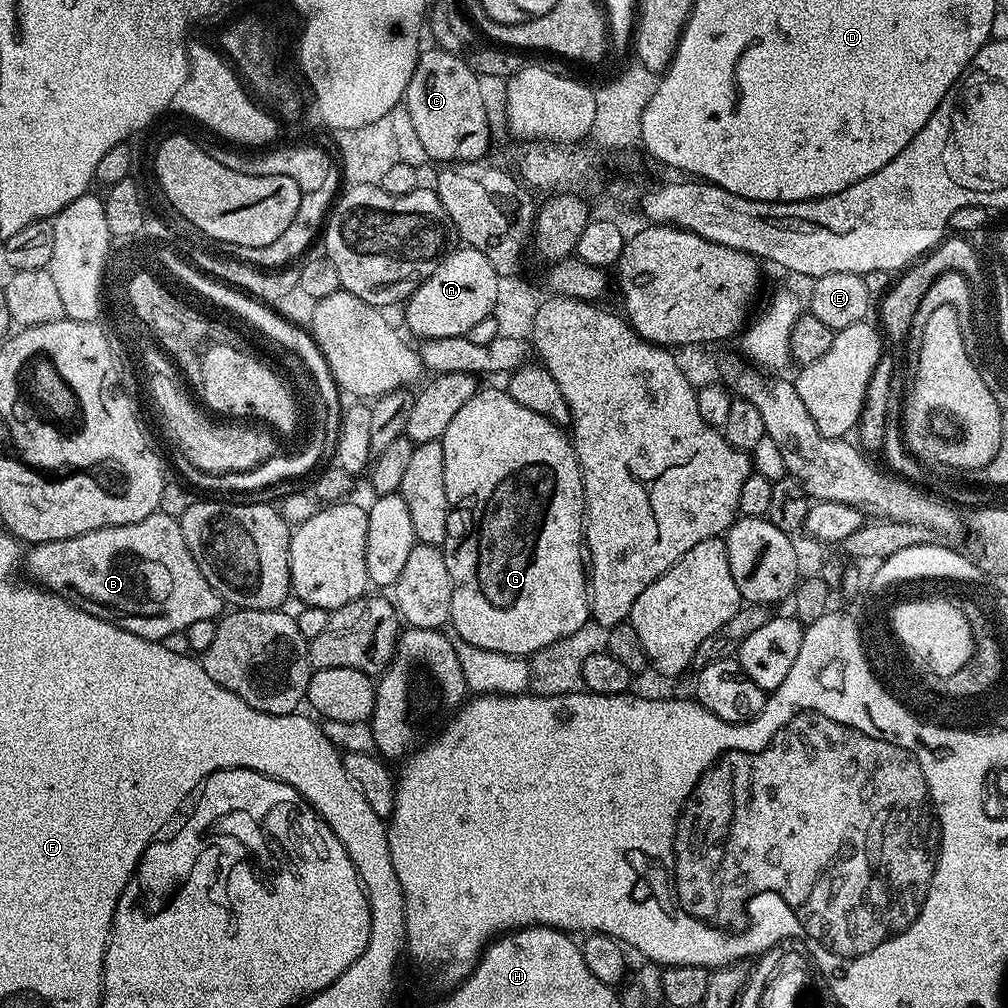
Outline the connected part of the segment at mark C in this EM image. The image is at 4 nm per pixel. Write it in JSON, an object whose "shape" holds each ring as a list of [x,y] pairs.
{"shape":[[[437,46],[421,51],[416,58],[414,74],[410,74],[410,82],[404,91],[403,102],[409,107],[411,123],[415,127],[419,141],[426,150],[429,161],[440,160],[441,165],[461,164],[471,160],[483,161],[492,144],[492,128],[488,125],[488,104],[484,101],[484,92],[480,89],[482,83],[463,55],[447,52]]]}

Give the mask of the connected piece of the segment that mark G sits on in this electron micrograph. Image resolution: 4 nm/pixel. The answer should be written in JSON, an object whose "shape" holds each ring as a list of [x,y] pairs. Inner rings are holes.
{"shape":[[[481,387],[472,395],[470,402],[466,402],[466,406],[462,406],[458,414],[454,414],[450,426],[446,426],[446,434],[439,439],[442,446],[444,481],[448,499],[446,538],[442,547],[452,583],[450,624],[451,627],[456,627],[457,637],[461,641],[481,647],[482,650],[500,651],[502,654],[528,658],[543,647],[573,635],[590,618],[590,580],[586,575],[586,556],[582,551],[584,479],[580,473],[580,463],[571,439],[560,432],[563,432],[561,425],[550,423],[546,418],[542,418],[542,414],[534,414],[534,410],[526,410],[526,406],[518,406],[518,402],[514,402],[514,398],[510,398],[510,394],[503,387]]]}

